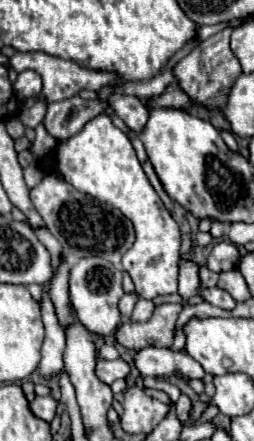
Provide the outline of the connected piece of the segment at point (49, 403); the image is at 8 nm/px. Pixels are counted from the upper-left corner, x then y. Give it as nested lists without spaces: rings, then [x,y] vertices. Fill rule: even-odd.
[[[36,396],[30,404],[32,412],[42,418],[42,420],[48,420],[52,422],[54,416],[56,416],[56,408],[58,408],[58,402],[52,398],[52,396]]]

